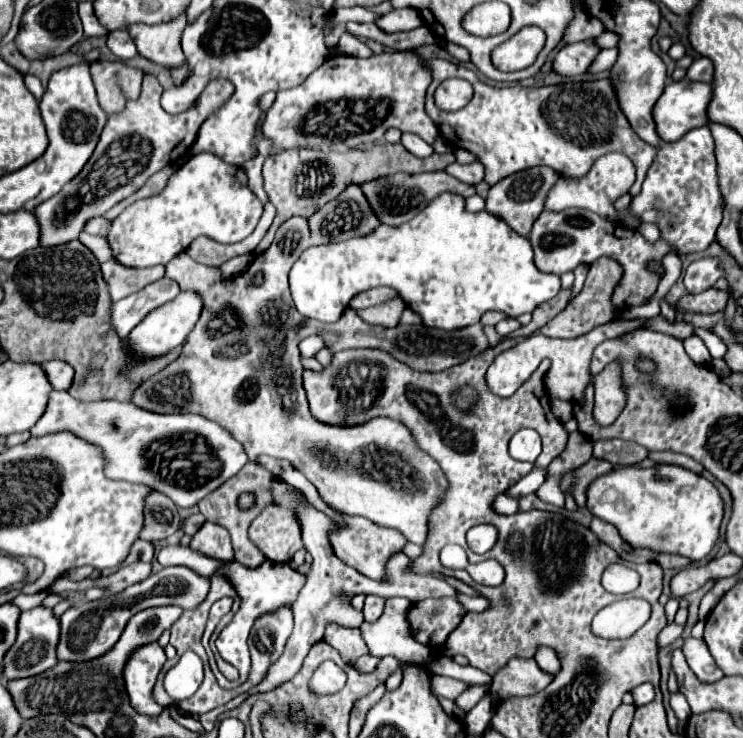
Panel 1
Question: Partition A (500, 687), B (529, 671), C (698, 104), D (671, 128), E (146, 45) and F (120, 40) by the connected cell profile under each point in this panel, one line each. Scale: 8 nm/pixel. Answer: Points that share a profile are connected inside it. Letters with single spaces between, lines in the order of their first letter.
A B
C D
E
F

